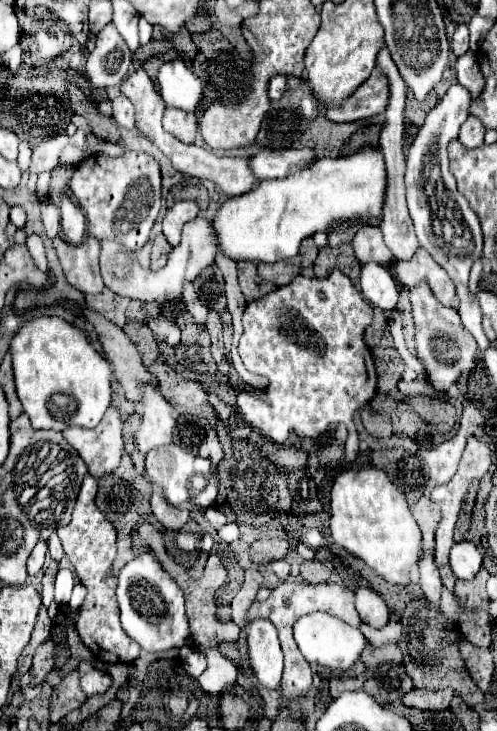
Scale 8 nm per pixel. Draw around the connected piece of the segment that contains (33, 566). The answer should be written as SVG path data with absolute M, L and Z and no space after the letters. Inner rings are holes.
M38 541L36 547L32 549L30 557L28 557L28 573L30 573L30 575L36 575L38 569L42 569L42 565L44 565L44 561L46 561L46 551L48 551L46 541Z

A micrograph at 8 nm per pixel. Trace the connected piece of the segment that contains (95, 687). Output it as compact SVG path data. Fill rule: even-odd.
M86 661L80 663L78 671L80 671L82 689L84 689L84 693L86 693L88 697L92 697L92 695L102 695L102 693L106 693L108 687L112 685L112 677L110 677L108 673L92 667L92 665L86 663Z

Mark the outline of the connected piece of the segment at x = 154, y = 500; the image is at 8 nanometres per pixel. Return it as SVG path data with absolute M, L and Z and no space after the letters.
M158 491L152 493L152 497L150 497L150 507L152 507L154 517L156 517L166 529L172 529L172 531L182 529L182 527L188 523L188 519L190 519L190 513L188 513L186 509L176 509L176 507L168 505Z

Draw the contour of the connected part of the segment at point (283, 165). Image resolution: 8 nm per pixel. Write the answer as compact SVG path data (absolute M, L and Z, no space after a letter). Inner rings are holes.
M260 149L250 157L250 167L258 179L282 179L296 171L308 169L312 161L318 159L314 149Z

